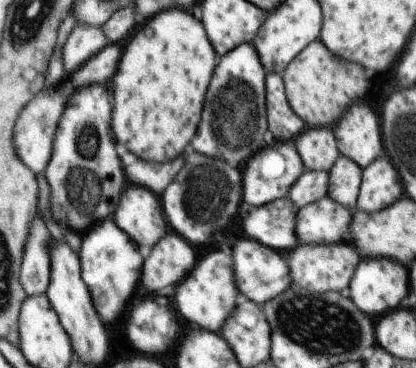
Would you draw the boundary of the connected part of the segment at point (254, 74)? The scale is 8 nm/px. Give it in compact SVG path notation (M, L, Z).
M253 42L238 45L218 59L212 81L206 91L202 121L192 139L198 153L224 159L239 165L266 146L264 133L267 123L266 71Z

